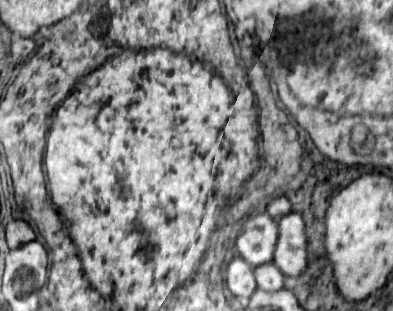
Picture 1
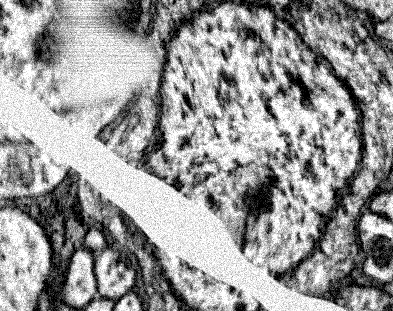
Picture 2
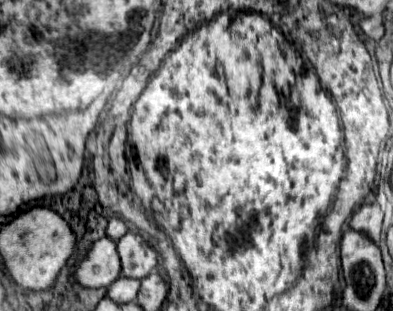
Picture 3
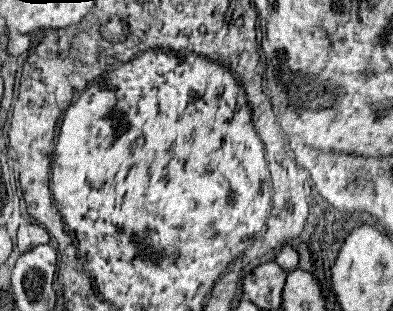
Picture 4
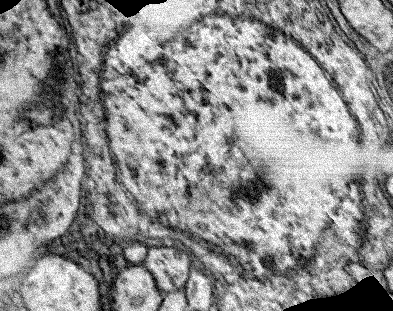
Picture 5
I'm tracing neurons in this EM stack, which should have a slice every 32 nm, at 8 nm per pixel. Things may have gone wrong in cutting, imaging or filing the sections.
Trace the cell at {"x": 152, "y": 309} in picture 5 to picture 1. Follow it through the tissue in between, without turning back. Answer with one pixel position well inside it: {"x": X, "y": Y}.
{"x": 290, "y": 254}

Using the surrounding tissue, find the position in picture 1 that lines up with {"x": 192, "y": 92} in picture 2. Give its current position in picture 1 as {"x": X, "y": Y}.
{"x": 214, "y": 122}

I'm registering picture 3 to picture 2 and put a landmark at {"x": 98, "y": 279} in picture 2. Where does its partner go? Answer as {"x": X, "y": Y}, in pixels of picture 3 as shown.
{"x": 125, "y": 259}

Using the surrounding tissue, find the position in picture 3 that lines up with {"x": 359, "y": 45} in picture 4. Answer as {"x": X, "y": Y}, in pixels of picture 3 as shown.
{"x": 39, "y": 0}

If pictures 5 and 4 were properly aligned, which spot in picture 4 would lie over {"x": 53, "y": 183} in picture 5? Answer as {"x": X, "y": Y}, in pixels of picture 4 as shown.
{"x": 336, "y": 157}

